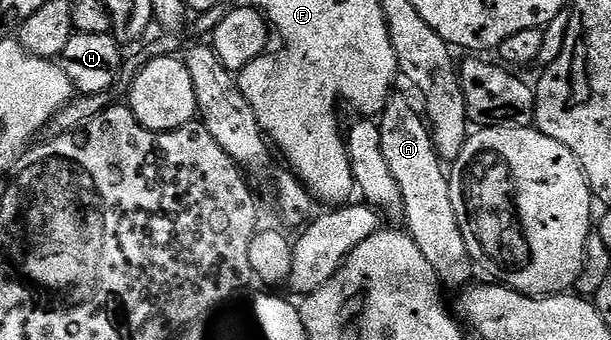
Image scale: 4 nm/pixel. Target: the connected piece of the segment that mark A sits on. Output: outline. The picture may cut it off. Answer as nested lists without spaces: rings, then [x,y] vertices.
[[[400,93],[390,95],[382,110],[378,126],[383,156],[404,198],[405,226],[446,288],[468,287],[477,272],[466,250],[462,229],[451,203],[448,173],[434,148],[432,131],[426,119]]]

